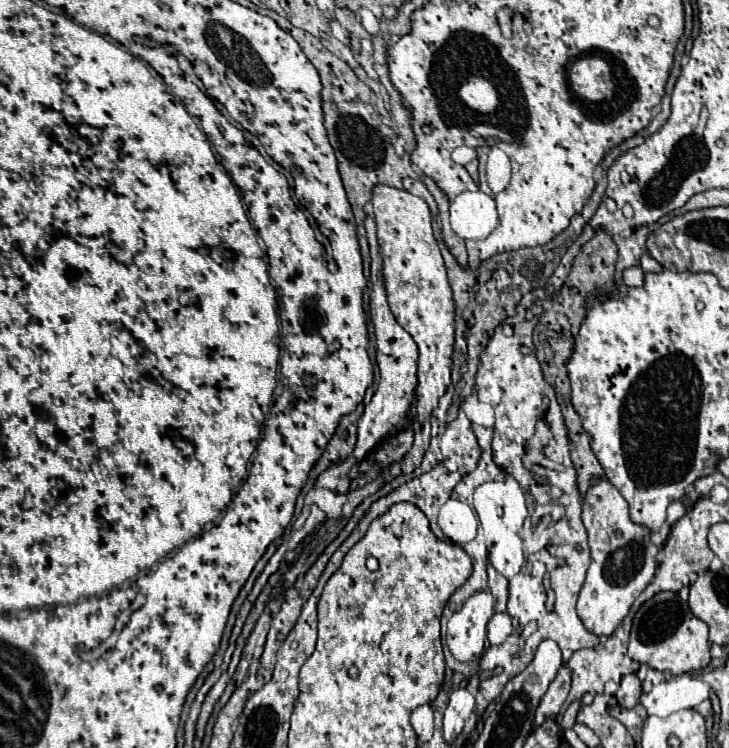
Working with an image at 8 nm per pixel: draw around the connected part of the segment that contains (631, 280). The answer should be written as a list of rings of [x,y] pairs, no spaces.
[[[641,266],[627,268],[627,270],[625,270],[623,280],[625,280],[625,284],[627,284],[627,286],[639,286],[639,284],[643,284],[643,280],[645,280],[645,272],[643,272],[643,268],[641,268]]]

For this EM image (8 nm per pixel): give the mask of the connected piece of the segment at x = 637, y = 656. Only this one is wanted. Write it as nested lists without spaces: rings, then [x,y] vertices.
[[[661,592],[639,608],[633,618],[629,656],[649,668],[669,674],[685,674],[707,668],[711,662],[707,624],[693,616],[689,606],[675,592]]]

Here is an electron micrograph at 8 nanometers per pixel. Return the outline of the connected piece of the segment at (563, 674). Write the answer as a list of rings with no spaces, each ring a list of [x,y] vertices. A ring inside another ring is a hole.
[[[561,666],[555,680],[549,684],[547,694],[543,696],[537,712],[535,712],[535,720],[533,720],[533,728],[537,728],[539,724],[543,724],[547,718],[555,718],[569,694],[569,686],[571,686],[571,674],[567,670],[567,666]]]

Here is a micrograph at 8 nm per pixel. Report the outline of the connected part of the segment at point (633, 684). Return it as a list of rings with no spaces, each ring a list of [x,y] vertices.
[[[627,674],[621,680],[621,686],[615,694],[617,702],[623,708],[635,708],[639,704],[639,696],[641,696],[641,680],[637,678],[637,674]]]

